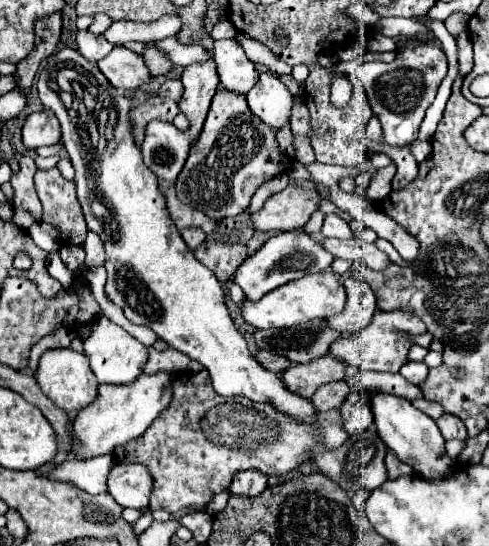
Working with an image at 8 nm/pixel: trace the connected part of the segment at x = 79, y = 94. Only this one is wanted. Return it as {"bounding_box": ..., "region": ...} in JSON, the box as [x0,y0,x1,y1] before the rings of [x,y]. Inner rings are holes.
{"bounding_box":[38,47,318,425],"region":[[[62,47],[58,53],[50,55],[44,69],[38,77],[38,97],[44,107],[52,109],[62,125],[62,143],[68,151],[68,157],[76,169],[74,183],[78,201],[84,211],[84,219],[90,231],[98,233],[104,249],[106,249],[106,297],[118,305],[126,317],[136,325],[150,327],[160,339],[164,339],[170,347],[186,353],[194,361],[200,361],[212,379],[212,387],[218,395],[224,397],[246,397],[254,403],[270,403],[280,413],[290,419],[306,425],[314,425],[318,409],[310,399],[294,395],[280,379],[278,373],[264,369],[256,357],[248,351],[246,339],[236,329],[226,303],[224,303],[224,283],[216,279],[216,275],[206,269],[194,253],[184,243],[180,231],[170,219],[166,197],[160,191],[158,177],[144,167],[142,151],[136,145],[134,133],[130,131],[130,107],[132,101],[122,91],[114,91],[98,65],[86,61],[76,49]]]}

